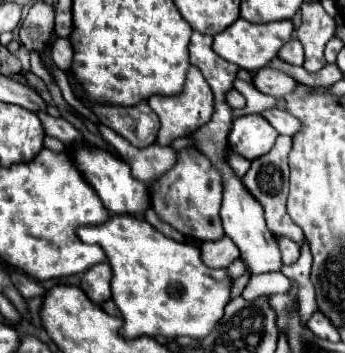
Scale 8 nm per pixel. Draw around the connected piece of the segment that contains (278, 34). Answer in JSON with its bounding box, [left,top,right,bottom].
[214,18,294,70]

